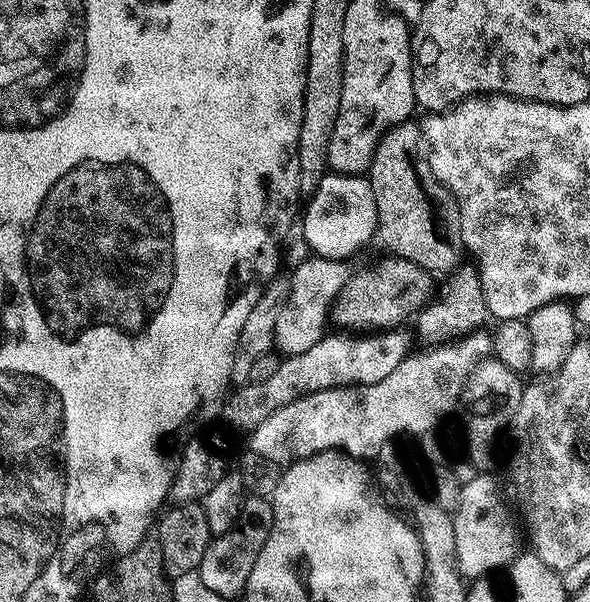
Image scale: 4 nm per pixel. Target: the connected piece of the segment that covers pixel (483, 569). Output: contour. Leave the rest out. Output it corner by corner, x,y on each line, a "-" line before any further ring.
477,473
474,479
463,482
460,487
460,502
454,511
454,535
458,543
460,572
468,579
480,579
492,575
488,573
503,565
504,568
511,566
518,554
516,525
494,478
487,473

